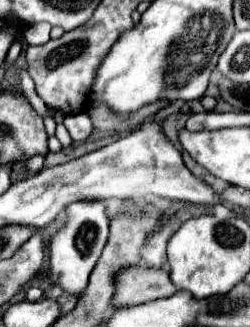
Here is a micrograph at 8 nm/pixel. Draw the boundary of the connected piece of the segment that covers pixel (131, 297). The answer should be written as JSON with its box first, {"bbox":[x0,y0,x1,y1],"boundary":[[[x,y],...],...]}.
{"bbox":[113,266,177,306],"boundary":[[[139,266],[125,268],[117,276],[115,284],[117,284],[113,296],[115,306],[143,304],[149,300],[173,296],[177,292],[177,286],[171,282],[165,270],[153,270],[153,268],[139,270]]]}

